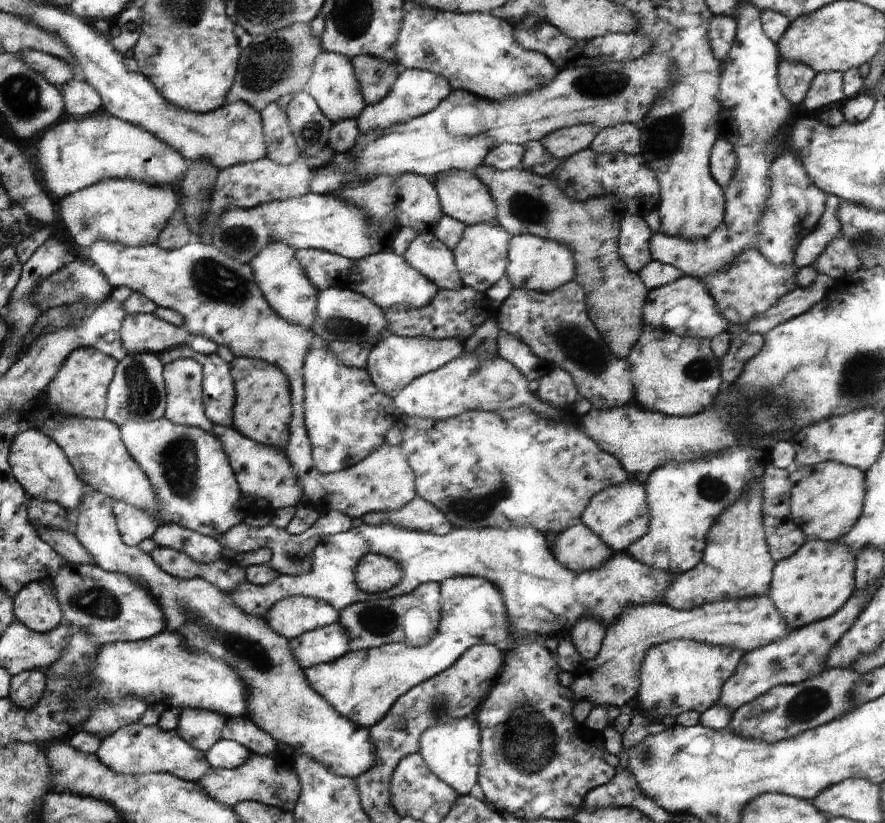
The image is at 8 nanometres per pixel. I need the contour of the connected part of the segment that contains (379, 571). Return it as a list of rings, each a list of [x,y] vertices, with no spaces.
[[[368,552],[356,565],[354,580],[367,593],[383,593],[402,580],[402,570],[392,558]]]

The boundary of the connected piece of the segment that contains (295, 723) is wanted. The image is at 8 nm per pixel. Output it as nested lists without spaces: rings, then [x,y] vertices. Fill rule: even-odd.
[[[95,489],[94,492],[86,492],[86,496],[84,496],[84,504],[82,504],[82,508],[77,512],[77,537],[79,541],[86,546],[88,552],[96,558],[96,562],[102,568],[107,569],[110,572],[117,572],[120,574],[126,574],[126,576],[130,576],[134,582],[140,582],[142,586],[147,586],[150,590],[153,591],[154,596],[158,598],[160,601],[160,606],[164,609],[165,618],[166,618],[166,628],[170,630],[170,632],[179,632],[182,636],[184,636],[184,640],[188,641],[188,646],[190,648],[194,648],[194,650],[206,650],[206,652],[210,652],[214,658],[218,658],[218,660],[224,660],[226,664],[230,664],[234,670],[238,670],[240,673],[240,680],[242,680],[244,688],[246,688],[246,692],[248,692],[247,699],[247,716],[256,724],[258,728],[264,729],[274,740],[277,742],[282,742],[282,744],[288,744],[291,747],[292,751],[297,751],[298,754],[307,754],[310,758],[314,758],[314,760],[318,760],[323,765],[326,765],[326,768],[331,769],[333,773],[336,773],[336,776],[341,777],[350,777],[356,778],[356,776],[363,775],[366,771],[370,770],[370,768],[374,767],[376,764],[376,745],[372,744],[371,741],[371,732],[367,728],[360,728],[359,726],[352,724],[352,721],[346,720],[343,716],[340,716],[340,713],[335,711],[335,708],[332,708],[331,704],[328,704],[327,700],[324,700],[323,696],[320,696],[315,689],[311,687],[311,683],[307,680],[307,675],[303,665],[296,660],[294,653],[291,651],[291,643],[287,639],[287,637],[283,637],[280,633],[277,633],[275,629],[271,627],[262,617],[258,616],[250,616],[248,612],[244,612],[234,600],[232,600],[230,593],[224,592],[220,590],[218,586],[215,584],[209,583],[208,580],[204,579],[192,579],[192,580],[184,580],[184,578],[176,578],[170,572],[166,572],[164,568],[162,568],[152,554],[148,554],[148,552],[144,552],[144,549],[139,546],[130,546],[124,542],[124,538],[122,536],[121,530],[119,528],[119,521],[117,520],[117,516],[114,510],[114,502],[113,498],[110,498],[107,494],[104,494],[102,491]]]

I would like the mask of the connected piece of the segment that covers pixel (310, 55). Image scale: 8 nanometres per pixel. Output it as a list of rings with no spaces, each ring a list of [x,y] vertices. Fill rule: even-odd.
[[[310,23],[292,24],[288,28],[266,32],[262,36],[255,36],[254,40],[244,48],[243,54],[240,55],[240,72],[237,76],[236,84],[228,95],[227,102],[246,102],[248,106],[252,106],[252,108],[261,112],[268,104],[276,103],[280,96],[300,93],[304,86],[308,84],[310,76],[312,76],[312,68],[314,68],[316,56],[322,51],[321,38],[312,34]]]

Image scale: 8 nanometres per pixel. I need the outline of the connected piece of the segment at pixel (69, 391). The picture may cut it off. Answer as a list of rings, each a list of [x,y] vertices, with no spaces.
[[[86,347],[75,350],[57,377],[50,383],[50,402],[66,415],[89,419],[106,419],[108,395],[115,379],[119,361],[104,354],[99,348]]]

